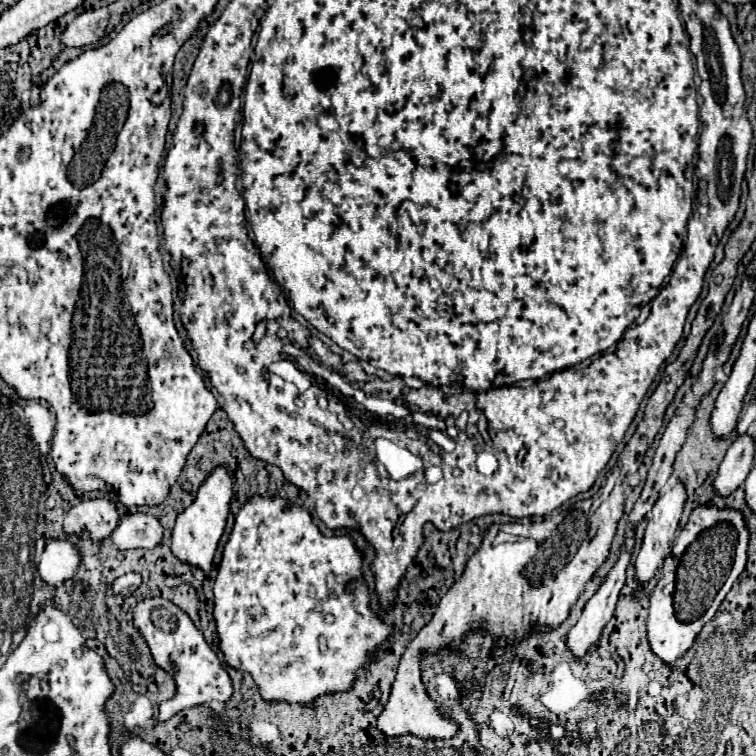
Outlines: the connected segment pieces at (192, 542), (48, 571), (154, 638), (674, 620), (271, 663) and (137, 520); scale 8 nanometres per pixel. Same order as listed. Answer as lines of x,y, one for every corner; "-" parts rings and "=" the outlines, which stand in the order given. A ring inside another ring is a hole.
224,468
212,470
212,476
200,486
200,492
196,494
196,500
176,518
174,532
172,532
172,554
194,568
200,568
204,572
212,570
214,554
218,548
218,542
226,528
226,518
230,510
230,498
232,498
232,480
=
48,540
38,564
38,572
46,584
60,586
64,580
76,574
78,564
80,554
68,540
=
148,598
136,606
134,624
146,638
156,664
164,670
170,670
176,680
176,695
159,705
157,718
160,722
170,720
184,708
210,702
228,702
232,698
234,686
228,672
220,664
216,652
204,640
202,632
194,626
190,616
182,608
178,608
170,600
=
712,502
692,510
688,524
680,530
672,552
662,564
662,578
650,596
648,642
656,656
674,664
694,642
706,622
710,622
746,568
750,528
736,508
718,508
=
254,496
252,500
248,500
248,504
236,514
236,524
234,530
230,534
230,540
224,548
224,558
216,576
216,584
214,584
214,620
216,620
216,628
218,628
218,638
220,638
220,650
226,656
228,666
236,668
236,670
244,670
250,672
252,678
256,680
260,694
264,700
284,700
284,702
312,702
316,696
326,694
326,692
342,692
348,690
354,682
354,672
366,664
366,656
370,652
374,652
392,632
392,626
384,624
380,618
376,618
374,614
370,614
370,606
368,606
368,588
366,584
358,578
360,576
360,566
362,566
362,556
360,552
354,548
352,538
350,536
322,536
318,526
312,522
312,516
298,508
288,504
284,498
262,498
262,496
-
356,580
356,588
350,592
348,590
348,582
=
150,514
124,516
111,535
114,546
150,546
152,549
162,540
162,526

